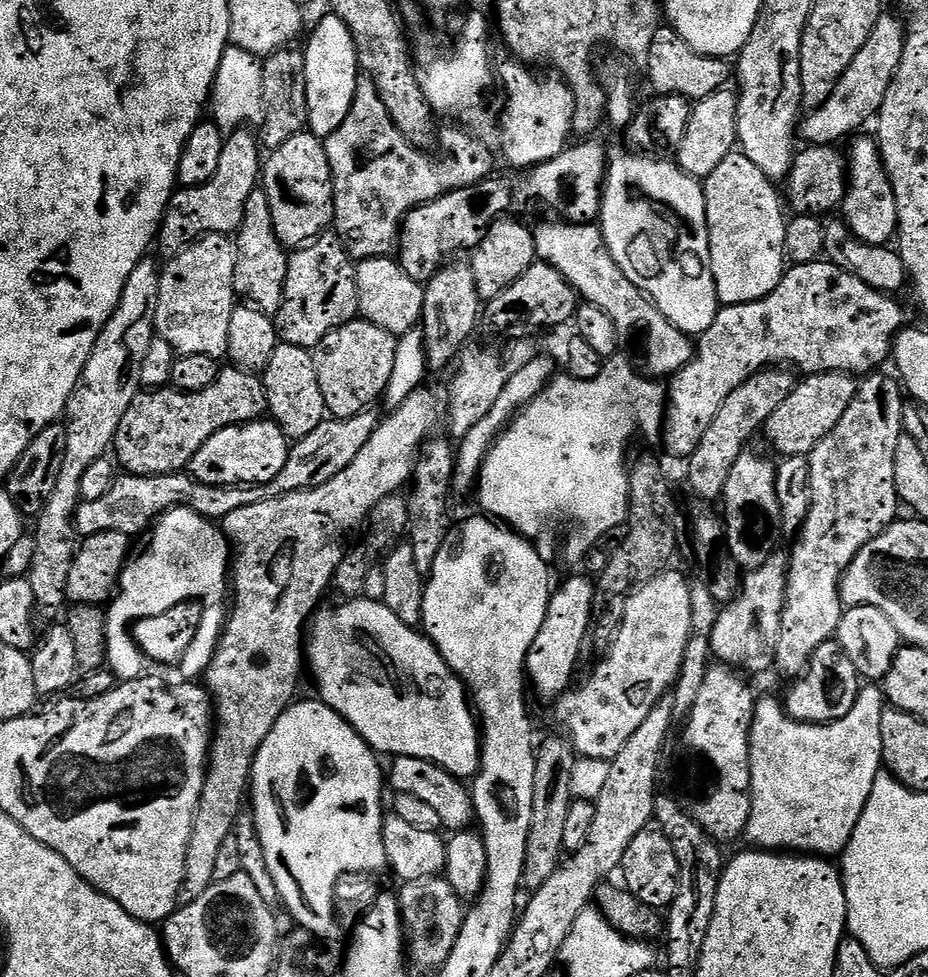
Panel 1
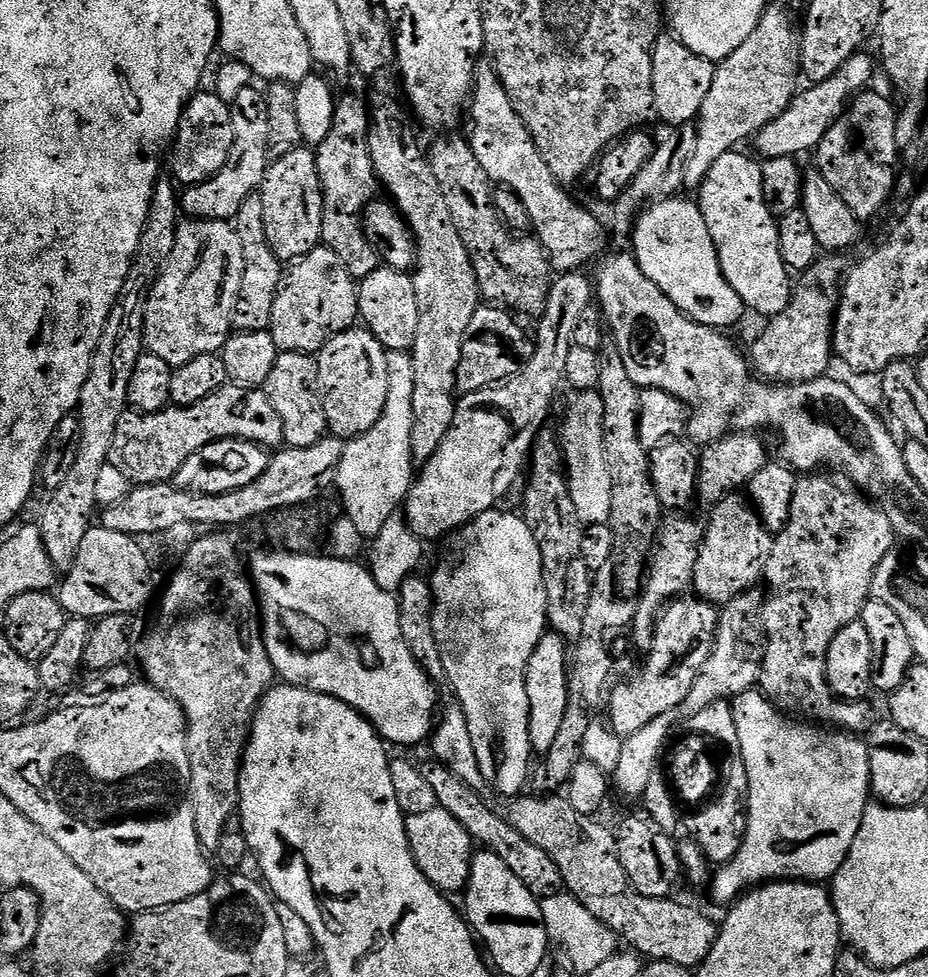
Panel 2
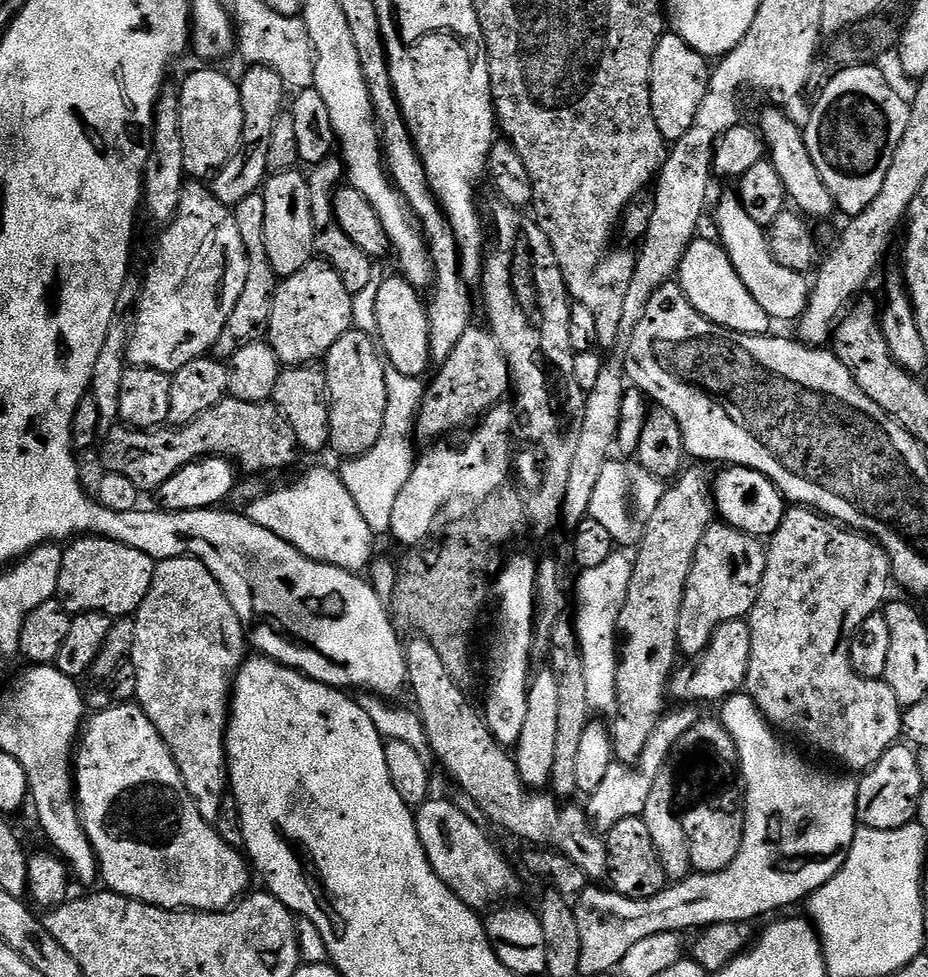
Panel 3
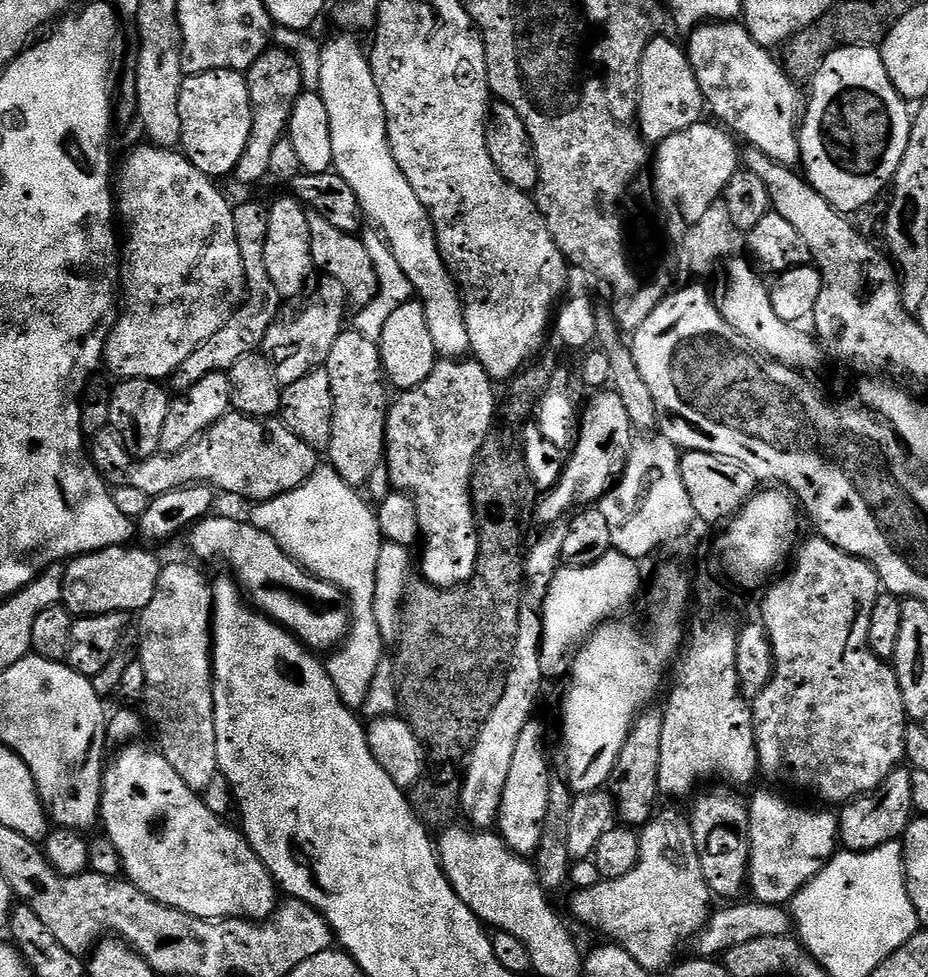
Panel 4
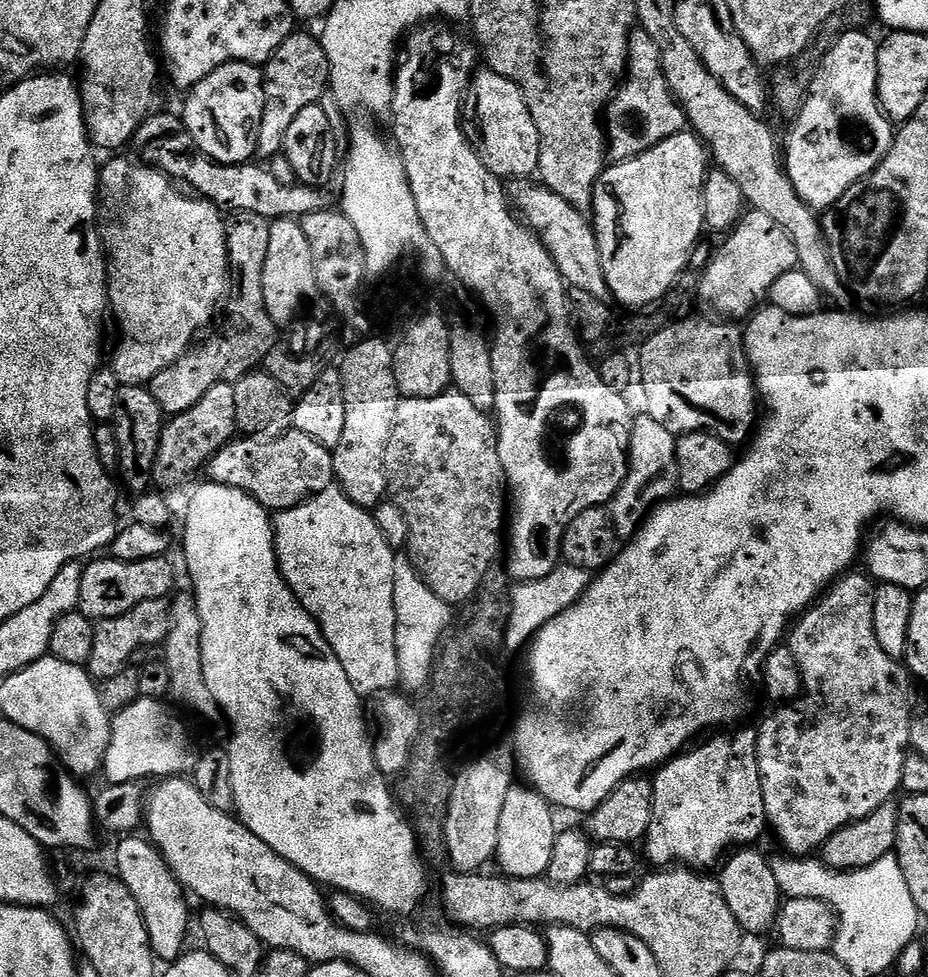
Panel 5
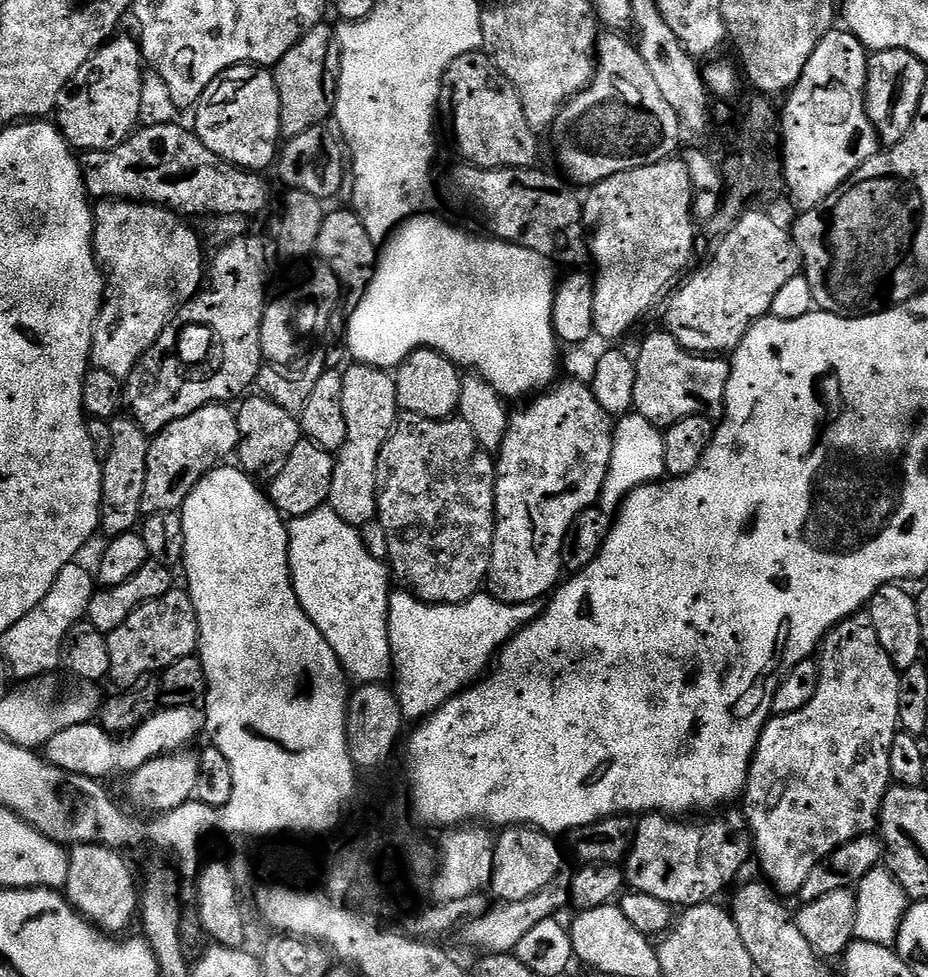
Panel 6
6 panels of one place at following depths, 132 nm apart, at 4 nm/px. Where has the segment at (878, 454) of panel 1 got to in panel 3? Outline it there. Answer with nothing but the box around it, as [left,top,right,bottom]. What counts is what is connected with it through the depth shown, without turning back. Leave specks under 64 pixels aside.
[746,506,904,774]

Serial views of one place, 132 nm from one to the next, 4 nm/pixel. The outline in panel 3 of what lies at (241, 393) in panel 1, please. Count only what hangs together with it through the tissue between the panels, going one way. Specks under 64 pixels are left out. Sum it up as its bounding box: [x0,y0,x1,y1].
[99,398,298,494]

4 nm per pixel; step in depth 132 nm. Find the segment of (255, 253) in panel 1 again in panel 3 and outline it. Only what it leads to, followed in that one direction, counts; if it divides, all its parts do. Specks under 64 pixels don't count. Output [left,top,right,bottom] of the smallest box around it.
[214,192,278,362]

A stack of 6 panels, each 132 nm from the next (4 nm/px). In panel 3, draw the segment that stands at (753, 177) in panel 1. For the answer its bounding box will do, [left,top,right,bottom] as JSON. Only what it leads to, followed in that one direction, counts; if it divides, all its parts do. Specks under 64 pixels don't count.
[716,195,809,321]

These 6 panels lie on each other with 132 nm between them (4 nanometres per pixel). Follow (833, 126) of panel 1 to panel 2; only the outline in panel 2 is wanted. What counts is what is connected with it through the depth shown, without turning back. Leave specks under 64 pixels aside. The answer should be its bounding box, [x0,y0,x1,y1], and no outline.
[754,52,878,160]

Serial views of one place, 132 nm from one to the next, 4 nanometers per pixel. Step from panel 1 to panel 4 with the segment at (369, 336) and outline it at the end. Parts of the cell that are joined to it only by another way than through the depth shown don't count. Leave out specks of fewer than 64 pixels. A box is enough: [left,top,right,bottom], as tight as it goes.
[326,330,390,489]

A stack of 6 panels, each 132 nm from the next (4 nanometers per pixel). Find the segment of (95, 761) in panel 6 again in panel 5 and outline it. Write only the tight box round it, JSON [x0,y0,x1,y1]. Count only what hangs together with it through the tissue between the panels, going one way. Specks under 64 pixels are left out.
[102,698,194,784]

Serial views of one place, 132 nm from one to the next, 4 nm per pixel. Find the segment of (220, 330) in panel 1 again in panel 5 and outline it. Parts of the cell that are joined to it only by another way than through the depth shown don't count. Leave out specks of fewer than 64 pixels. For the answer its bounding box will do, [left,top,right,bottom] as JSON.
[98,160,230,386]

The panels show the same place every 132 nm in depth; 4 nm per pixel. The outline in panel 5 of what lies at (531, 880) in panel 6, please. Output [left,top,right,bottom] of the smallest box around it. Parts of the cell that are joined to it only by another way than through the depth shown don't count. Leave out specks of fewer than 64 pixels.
[494,786,558,879]

